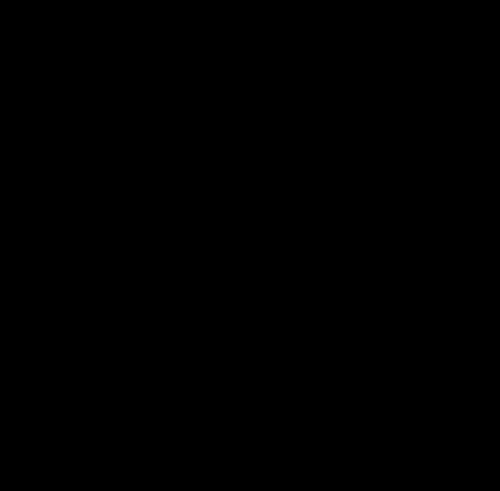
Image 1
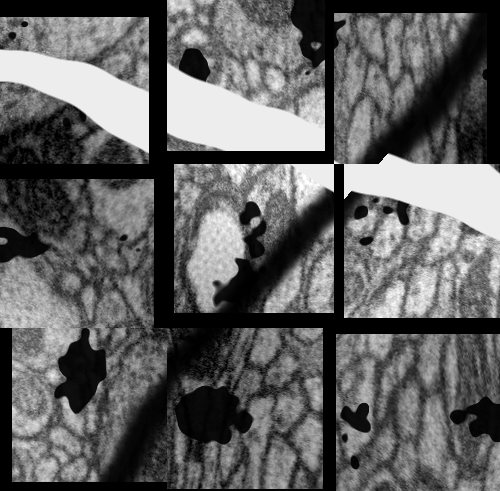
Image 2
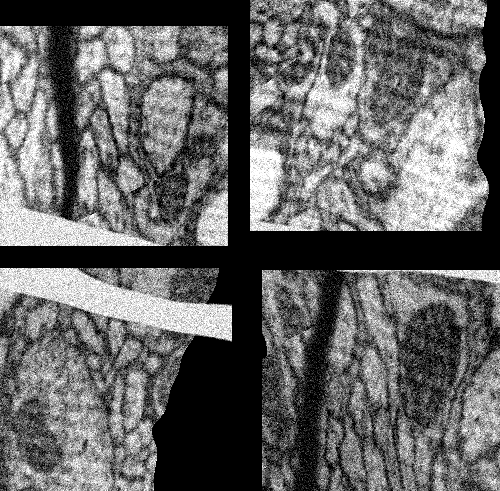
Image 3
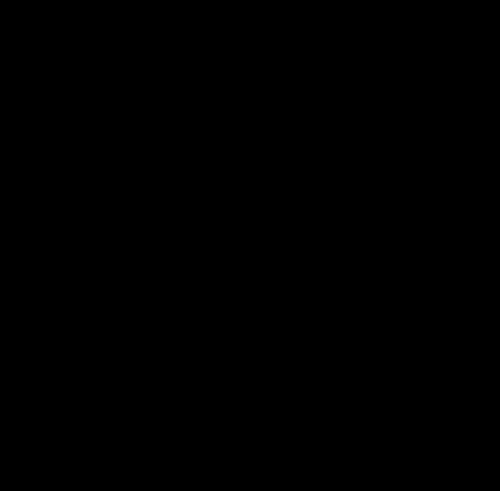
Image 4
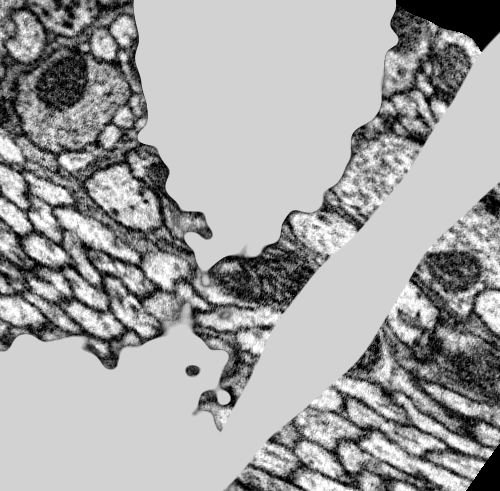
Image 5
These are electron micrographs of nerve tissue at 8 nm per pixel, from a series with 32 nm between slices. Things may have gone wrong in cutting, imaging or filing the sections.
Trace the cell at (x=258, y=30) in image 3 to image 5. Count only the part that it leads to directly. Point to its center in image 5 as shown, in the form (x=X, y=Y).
(x=109, y=137)

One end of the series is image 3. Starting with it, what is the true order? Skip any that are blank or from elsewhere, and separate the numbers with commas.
3, 2, 5

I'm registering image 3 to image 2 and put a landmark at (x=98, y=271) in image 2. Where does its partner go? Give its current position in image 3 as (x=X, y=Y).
(x=345, y=161)

